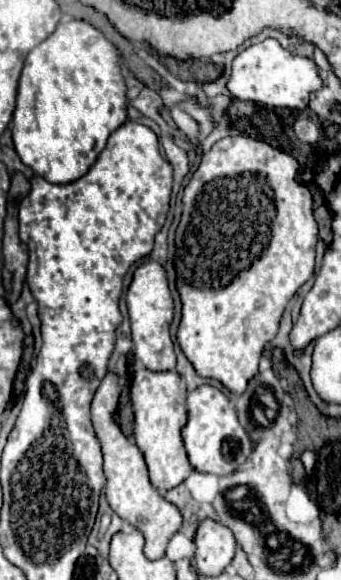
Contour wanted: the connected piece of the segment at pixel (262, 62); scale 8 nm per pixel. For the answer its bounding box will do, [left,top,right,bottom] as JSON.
[227,38,321,110]

